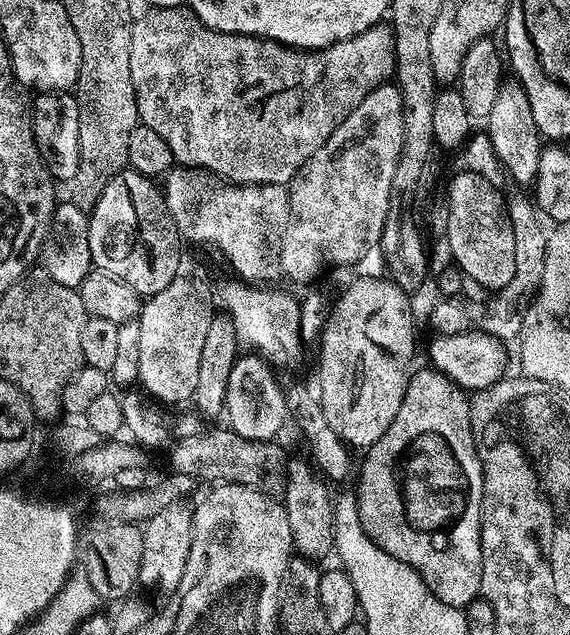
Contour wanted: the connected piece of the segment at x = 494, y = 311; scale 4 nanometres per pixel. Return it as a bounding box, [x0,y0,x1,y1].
[474,193,548,342]

